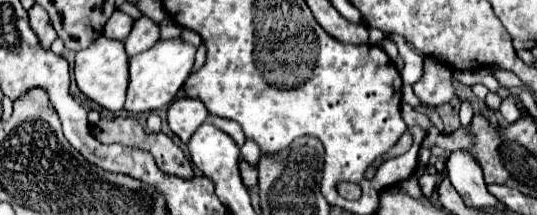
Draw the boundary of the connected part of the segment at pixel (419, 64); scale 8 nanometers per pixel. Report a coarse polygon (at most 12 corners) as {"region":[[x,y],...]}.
{"region":[[389,33],[405,67],[405,85],[417,83],[423,75],[423,57],[411,49],[401,35]]}

